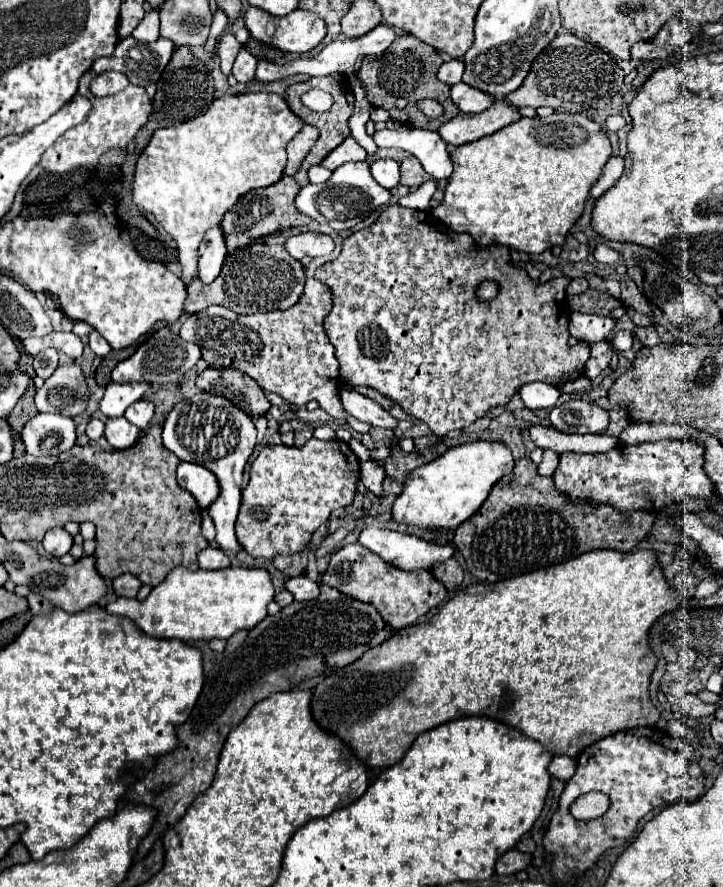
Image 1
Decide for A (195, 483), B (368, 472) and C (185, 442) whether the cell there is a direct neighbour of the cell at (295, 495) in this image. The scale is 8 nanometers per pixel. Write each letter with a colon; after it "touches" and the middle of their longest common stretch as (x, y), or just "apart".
A: apart
B: touches (359, 471)
C: touches (235, 521)

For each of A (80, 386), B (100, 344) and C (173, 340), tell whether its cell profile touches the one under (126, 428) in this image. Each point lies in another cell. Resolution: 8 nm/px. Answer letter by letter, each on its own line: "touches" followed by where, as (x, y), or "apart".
A: apart
B: apart
C: apart

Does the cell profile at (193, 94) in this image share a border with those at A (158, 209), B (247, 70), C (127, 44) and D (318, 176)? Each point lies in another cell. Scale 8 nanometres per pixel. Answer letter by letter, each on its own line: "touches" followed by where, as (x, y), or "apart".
A: touches (193, 117)
B: apart
C: touches (166, 66)
D: apart

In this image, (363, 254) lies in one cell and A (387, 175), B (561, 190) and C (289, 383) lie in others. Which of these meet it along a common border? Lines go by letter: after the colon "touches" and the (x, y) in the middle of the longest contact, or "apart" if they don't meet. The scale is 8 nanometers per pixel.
A: apart
B: touches (469, 235)
C: touches (324, 327)

